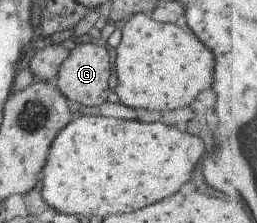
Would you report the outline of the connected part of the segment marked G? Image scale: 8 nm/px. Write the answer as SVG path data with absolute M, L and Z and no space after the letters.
M85 42L71 45L68 56L60 63L56 71L57 91L68 101L80 106L97 106L107 101L110 79L110 57L101 44Z

